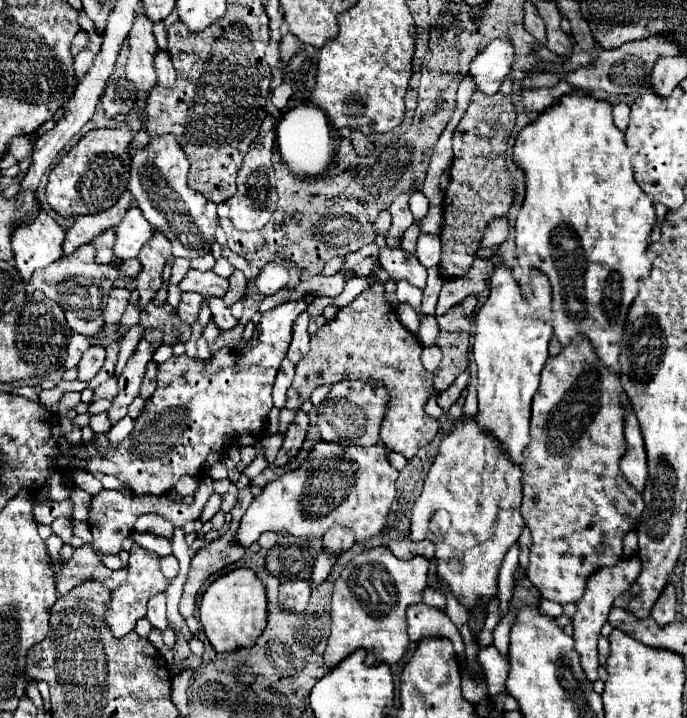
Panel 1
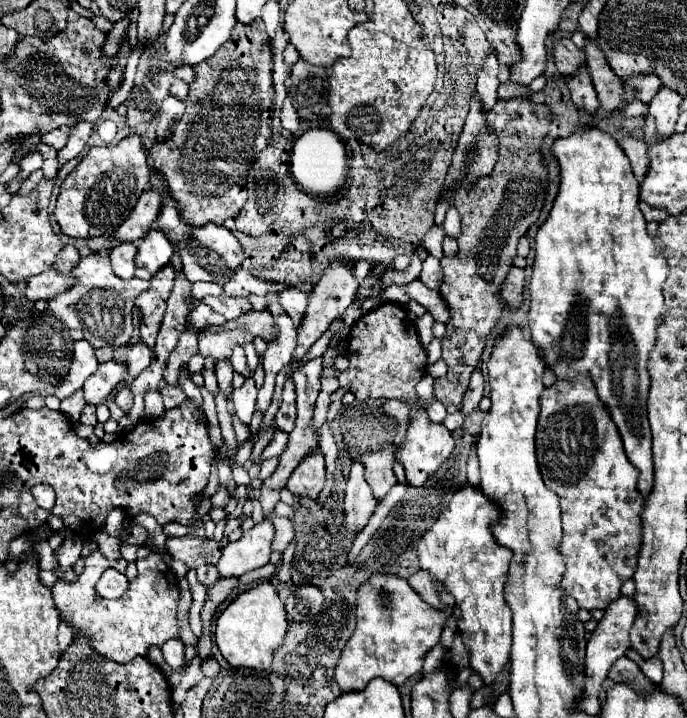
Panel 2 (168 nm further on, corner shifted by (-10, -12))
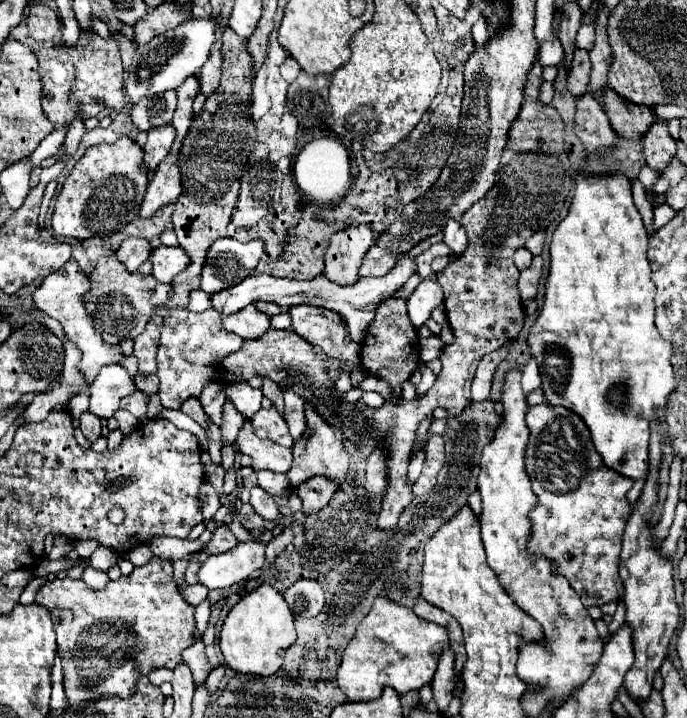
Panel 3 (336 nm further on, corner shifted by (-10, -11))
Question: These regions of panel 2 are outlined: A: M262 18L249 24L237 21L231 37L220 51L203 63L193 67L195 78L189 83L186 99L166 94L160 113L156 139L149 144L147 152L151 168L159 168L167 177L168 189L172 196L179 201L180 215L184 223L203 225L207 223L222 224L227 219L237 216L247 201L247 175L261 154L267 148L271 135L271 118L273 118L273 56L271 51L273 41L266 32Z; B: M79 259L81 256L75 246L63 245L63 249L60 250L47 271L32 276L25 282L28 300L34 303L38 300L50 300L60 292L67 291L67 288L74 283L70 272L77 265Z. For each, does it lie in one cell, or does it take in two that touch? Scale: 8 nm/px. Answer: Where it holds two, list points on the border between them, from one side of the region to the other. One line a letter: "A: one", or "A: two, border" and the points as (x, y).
A: two, border (186, 99), (182, 115), (169, 127), (169, 135), (165, 139), (156, 139)
B: one

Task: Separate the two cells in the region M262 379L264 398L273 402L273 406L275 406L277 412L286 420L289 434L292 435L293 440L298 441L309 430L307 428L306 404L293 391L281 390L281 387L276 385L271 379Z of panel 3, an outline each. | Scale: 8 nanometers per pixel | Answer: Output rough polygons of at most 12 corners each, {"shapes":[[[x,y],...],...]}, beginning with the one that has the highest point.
{"shapes":[[[262,379],[264,398],[271,400],[284,420],[284,390]],[[284,390],[284,417],[298,441],[307,428],[303,399]]]}

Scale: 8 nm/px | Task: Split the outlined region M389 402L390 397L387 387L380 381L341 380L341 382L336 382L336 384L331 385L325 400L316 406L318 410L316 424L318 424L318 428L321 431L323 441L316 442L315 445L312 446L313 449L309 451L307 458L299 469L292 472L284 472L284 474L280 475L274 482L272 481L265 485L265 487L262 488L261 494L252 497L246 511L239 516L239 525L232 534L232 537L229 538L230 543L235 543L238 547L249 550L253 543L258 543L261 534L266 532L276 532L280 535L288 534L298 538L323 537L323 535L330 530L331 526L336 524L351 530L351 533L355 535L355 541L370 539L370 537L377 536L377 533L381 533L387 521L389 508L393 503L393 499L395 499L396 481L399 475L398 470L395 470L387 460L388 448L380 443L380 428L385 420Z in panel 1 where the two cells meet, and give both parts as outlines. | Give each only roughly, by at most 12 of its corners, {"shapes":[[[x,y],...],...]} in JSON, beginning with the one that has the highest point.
{"shapes":[[[341,380],[316,406],[322,440],[380,444],[380,381]],[[319,441],[253,496],[230,543],[355,541],[385,527],[399,475],[382,443]]]}

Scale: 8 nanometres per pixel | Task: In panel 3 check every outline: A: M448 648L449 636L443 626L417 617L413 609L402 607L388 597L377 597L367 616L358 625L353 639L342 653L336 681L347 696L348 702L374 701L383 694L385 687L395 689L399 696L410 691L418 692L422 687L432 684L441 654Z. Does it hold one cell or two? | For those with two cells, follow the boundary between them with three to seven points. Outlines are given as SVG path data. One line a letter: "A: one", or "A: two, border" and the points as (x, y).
A: one

